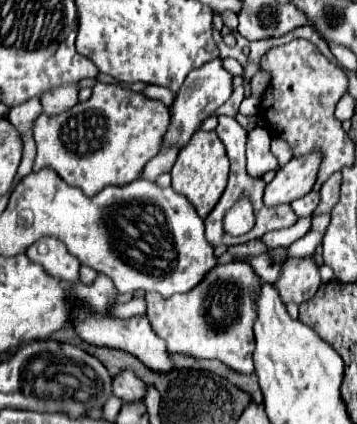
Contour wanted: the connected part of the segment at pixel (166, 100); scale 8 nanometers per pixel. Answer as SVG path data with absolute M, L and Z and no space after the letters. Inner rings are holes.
M149 85L142 93L150 99L159 100L164 103L166 106L170 106L174 100L173 94L169 89L165 89L164 87L159 87L156 85Z

